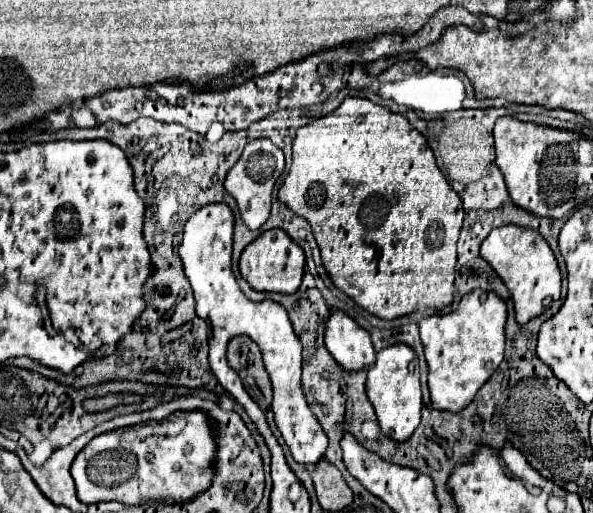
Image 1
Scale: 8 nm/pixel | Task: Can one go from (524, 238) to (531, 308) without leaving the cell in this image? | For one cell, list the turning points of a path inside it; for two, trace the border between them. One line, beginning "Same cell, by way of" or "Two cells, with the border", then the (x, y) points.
Same cell, by way of (527, 272)

